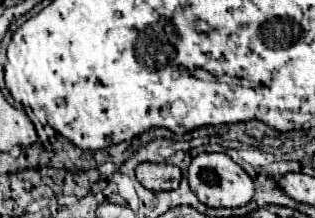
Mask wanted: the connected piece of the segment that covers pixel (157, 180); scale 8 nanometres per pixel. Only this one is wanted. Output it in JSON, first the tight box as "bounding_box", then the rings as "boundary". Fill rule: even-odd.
{"bounding_box":[135,162,181,192],"boundary":[[[143,162],[135,168],[137,180],[153,192],[161,192],[161,190],[173,190],[179,186],[181,180],[181,170],[169,162]]]}

